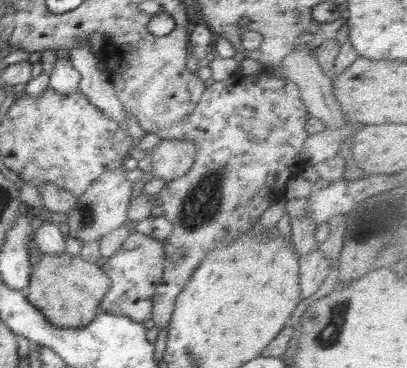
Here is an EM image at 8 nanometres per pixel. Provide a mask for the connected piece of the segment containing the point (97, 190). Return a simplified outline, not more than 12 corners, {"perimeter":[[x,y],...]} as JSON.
{"perimeter":[[122,166],[102,174],[67,215],[87,245],[128,220],[132,185]]}

